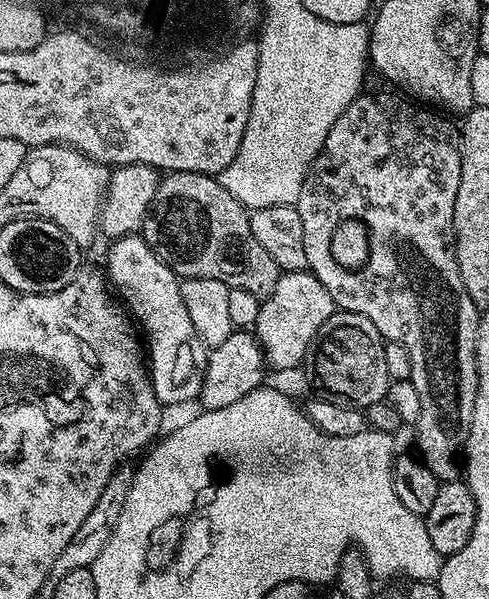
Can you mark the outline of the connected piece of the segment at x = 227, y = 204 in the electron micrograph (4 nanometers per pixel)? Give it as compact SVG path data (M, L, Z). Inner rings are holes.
M199 172L163 175L158 182L152 219L144 228L144 239L180 278L216 278L216 282L224 282L230 289L252 290L260 298L276 290L280 269L268 250L256 242L250 212L224 190L221 179Z

